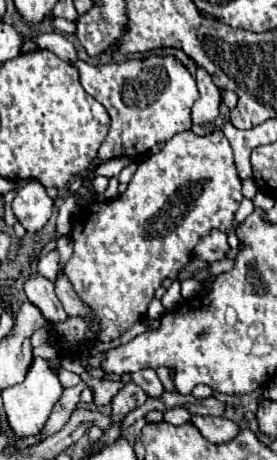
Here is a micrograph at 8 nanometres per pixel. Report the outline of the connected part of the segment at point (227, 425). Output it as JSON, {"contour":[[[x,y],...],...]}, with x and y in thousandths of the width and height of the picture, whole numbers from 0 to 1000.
{"contour":[[[697,902],[697,924],[747,950],[762,963],[819,963],[863,941],[863,924],[812,907],[733,907]]]}

